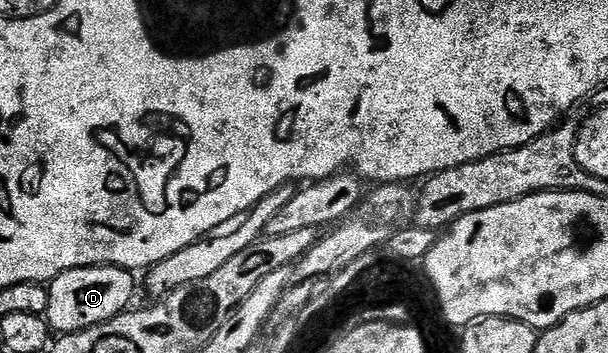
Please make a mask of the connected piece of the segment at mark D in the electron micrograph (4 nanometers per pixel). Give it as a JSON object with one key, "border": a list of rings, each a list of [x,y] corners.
{"border":[[[73,268],[49,281],[47,324],[55,333],[65,334],[100,326],[131,307],[134,280],[124,268]]]}

